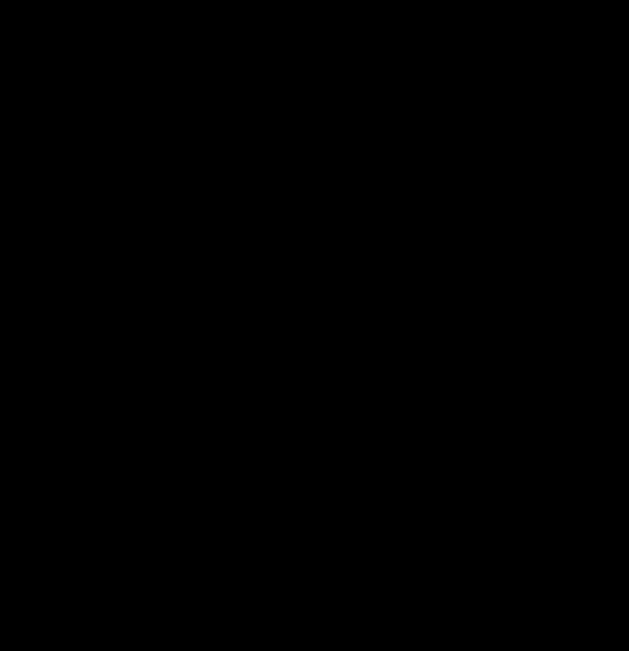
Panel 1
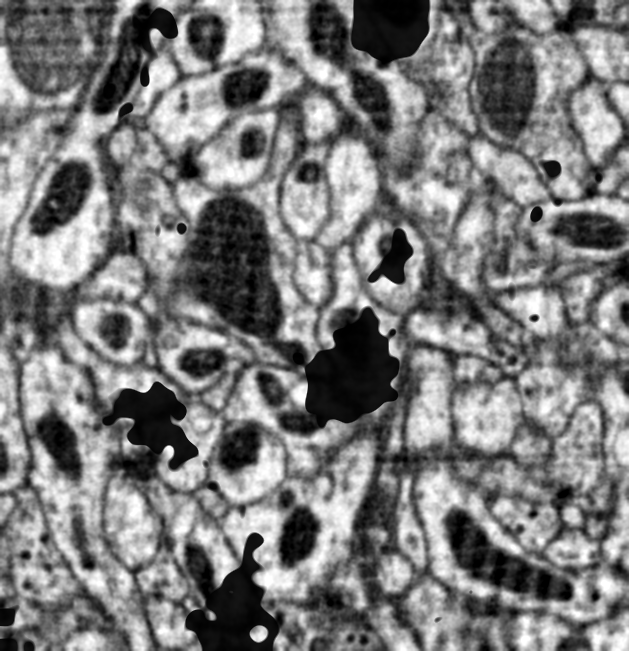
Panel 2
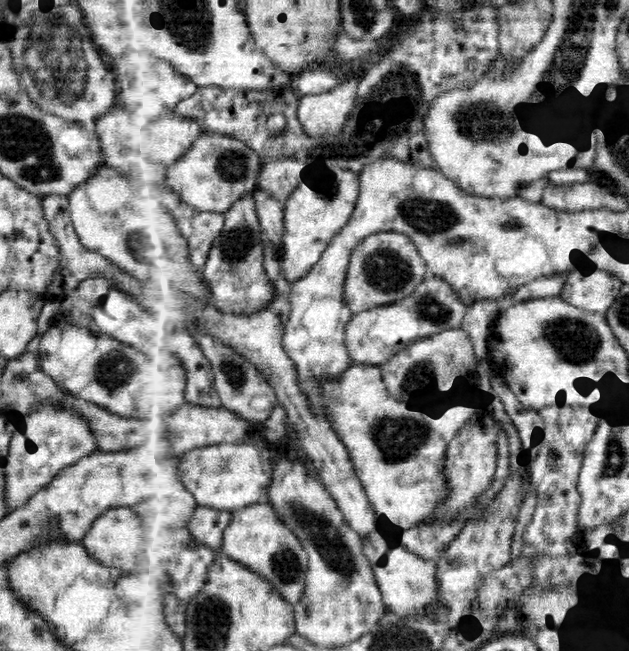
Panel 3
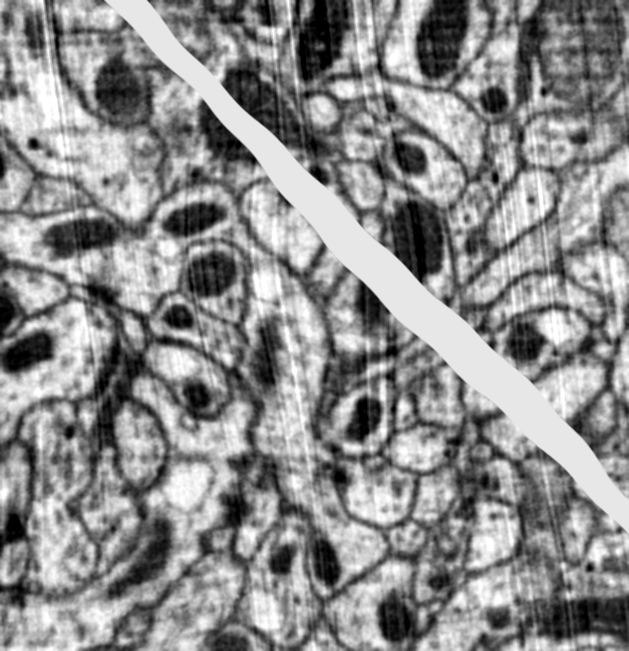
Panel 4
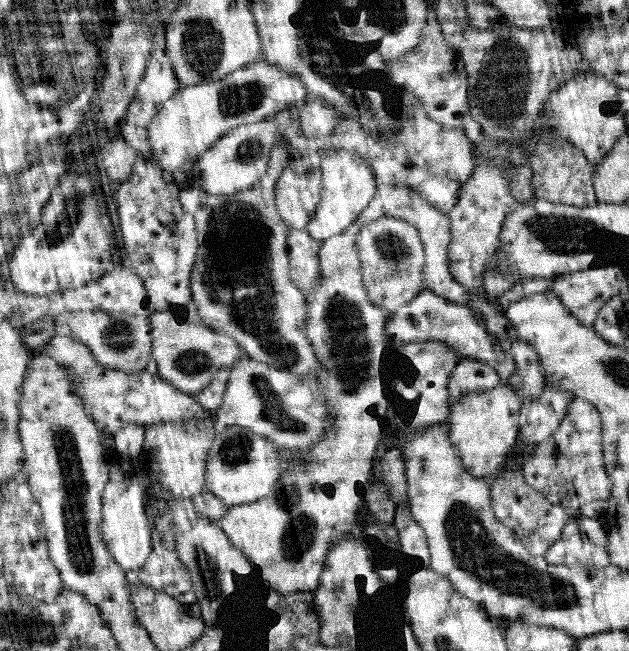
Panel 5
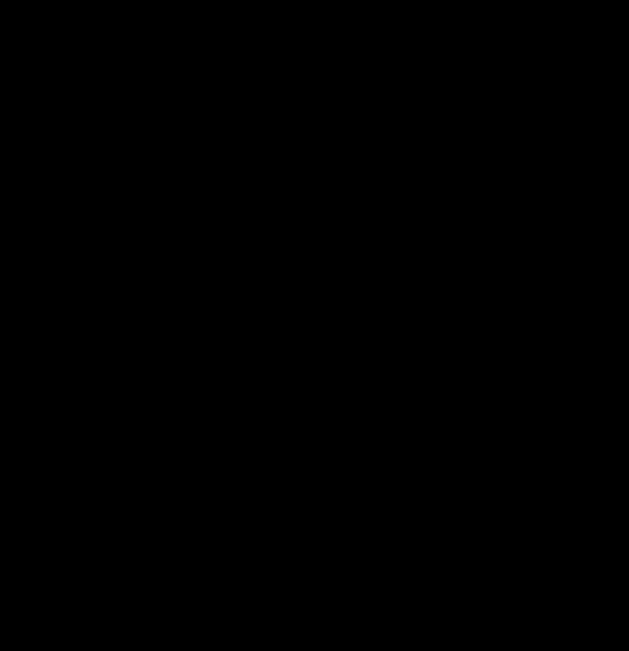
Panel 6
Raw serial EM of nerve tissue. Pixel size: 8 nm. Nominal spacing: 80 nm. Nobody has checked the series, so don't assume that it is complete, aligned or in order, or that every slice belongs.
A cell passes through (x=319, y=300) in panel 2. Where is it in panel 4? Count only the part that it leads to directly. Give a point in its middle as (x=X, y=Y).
(x=331, y=264)

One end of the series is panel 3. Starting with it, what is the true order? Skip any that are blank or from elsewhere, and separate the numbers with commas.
3, 4, 5, 2

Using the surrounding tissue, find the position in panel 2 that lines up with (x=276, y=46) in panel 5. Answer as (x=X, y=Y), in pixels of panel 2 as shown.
(x=280, y=33)

